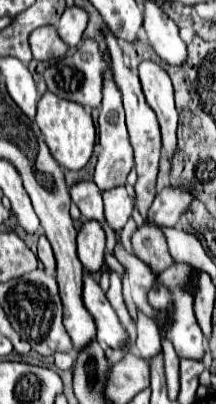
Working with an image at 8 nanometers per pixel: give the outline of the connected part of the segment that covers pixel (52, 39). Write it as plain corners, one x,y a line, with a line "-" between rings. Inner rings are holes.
43,26
31,32
31,52
33,58
39,62
49,62
53,58
61,58
67,52
67,44
57,36
57,30
53,26

